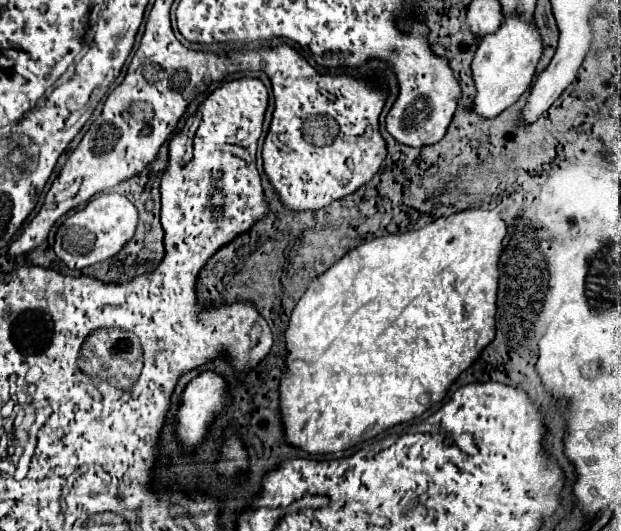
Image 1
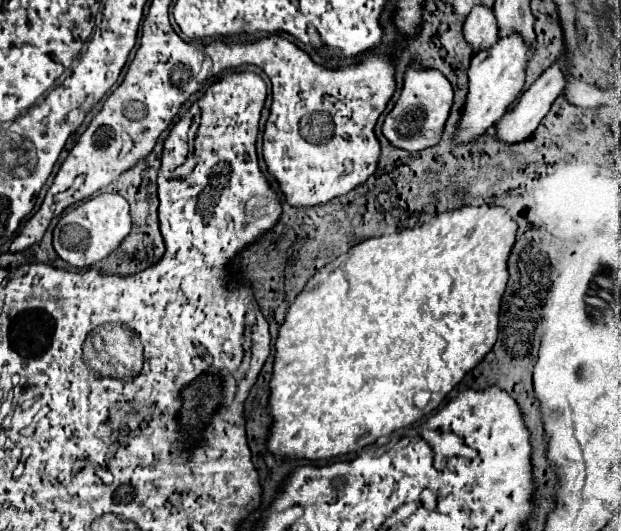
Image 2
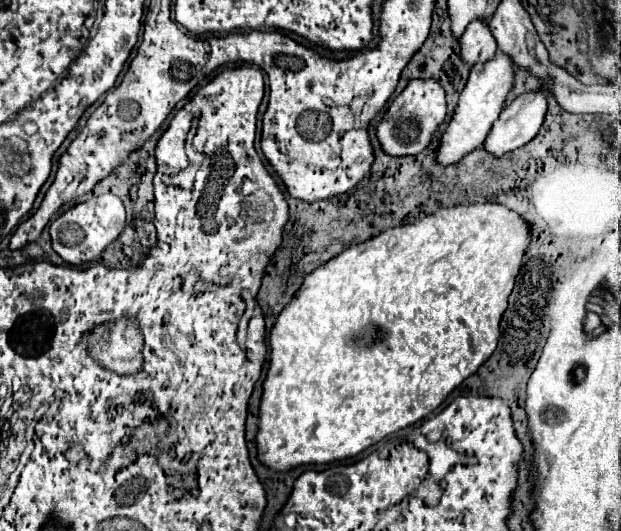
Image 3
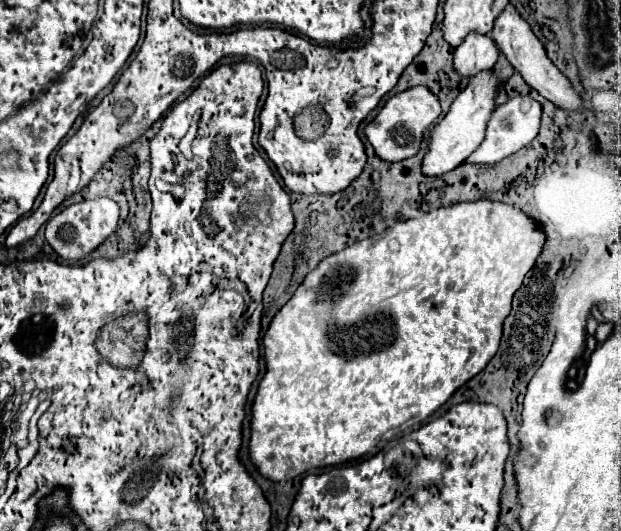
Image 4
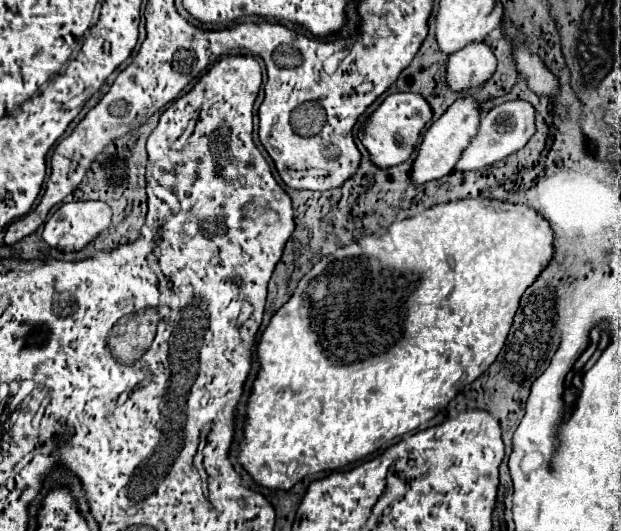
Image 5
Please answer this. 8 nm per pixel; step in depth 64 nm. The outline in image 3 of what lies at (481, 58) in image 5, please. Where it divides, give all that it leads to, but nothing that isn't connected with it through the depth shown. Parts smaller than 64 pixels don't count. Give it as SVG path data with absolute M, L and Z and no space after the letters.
M474 20L460 38L460 58L470 68L474 64L484 64L492 60L496 50L498 50L496 40L482 20Z

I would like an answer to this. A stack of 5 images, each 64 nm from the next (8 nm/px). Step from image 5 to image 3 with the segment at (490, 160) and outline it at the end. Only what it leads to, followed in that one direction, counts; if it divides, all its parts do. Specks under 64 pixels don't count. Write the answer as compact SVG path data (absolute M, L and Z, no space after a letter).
M540 88L540 92L522 94L506 104L484 140L484 150L494 158L502 158L504 154L528 144L544 122L548 96L550 94Z

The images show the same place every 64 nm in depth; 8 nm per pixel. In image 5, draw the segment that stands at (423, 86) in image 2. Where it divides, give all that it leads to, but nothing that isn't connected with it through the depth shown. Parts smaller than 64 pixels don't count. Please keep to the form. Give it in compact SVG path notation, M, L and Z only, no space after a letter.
M398 92L396 96L388 96L364 122L360 130L360 142L370 154L370 160L378 168L388 168L402 164L408 160L416 144L420 142L422 128L432 120L432 110L428 102L412 92Z

